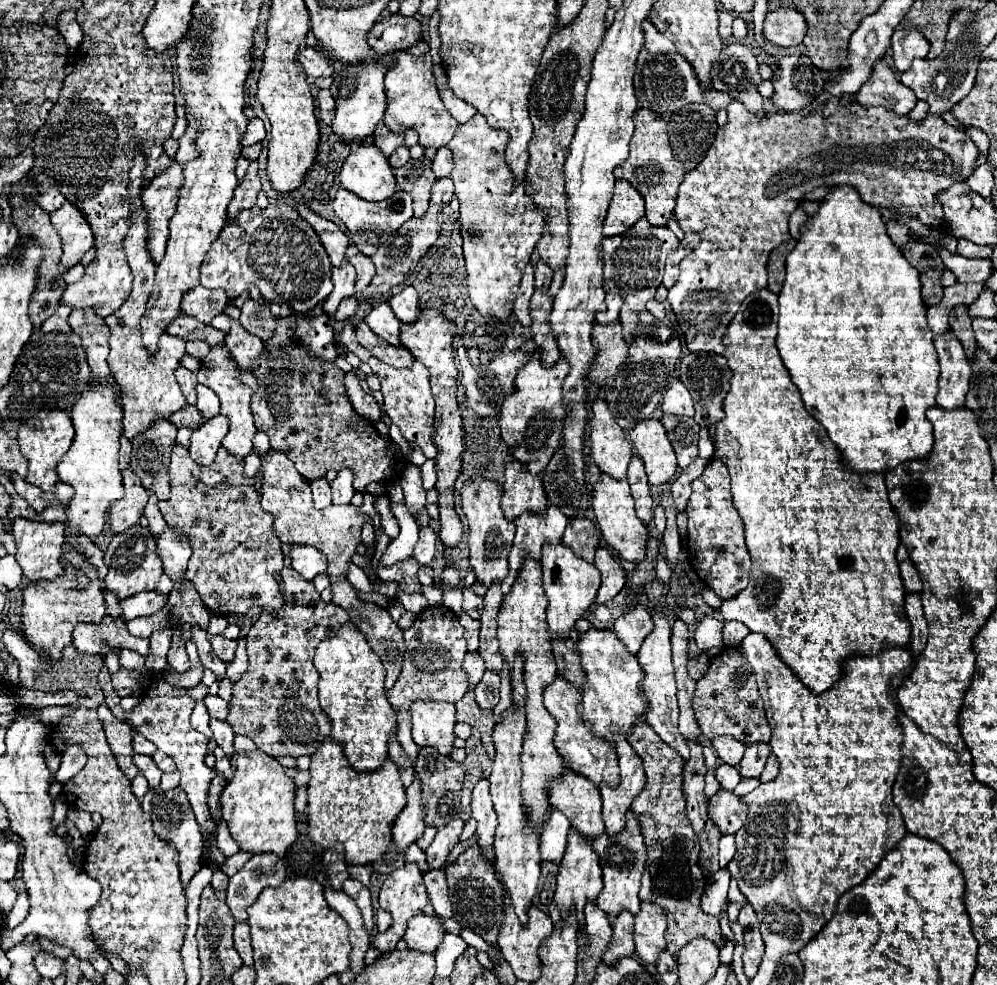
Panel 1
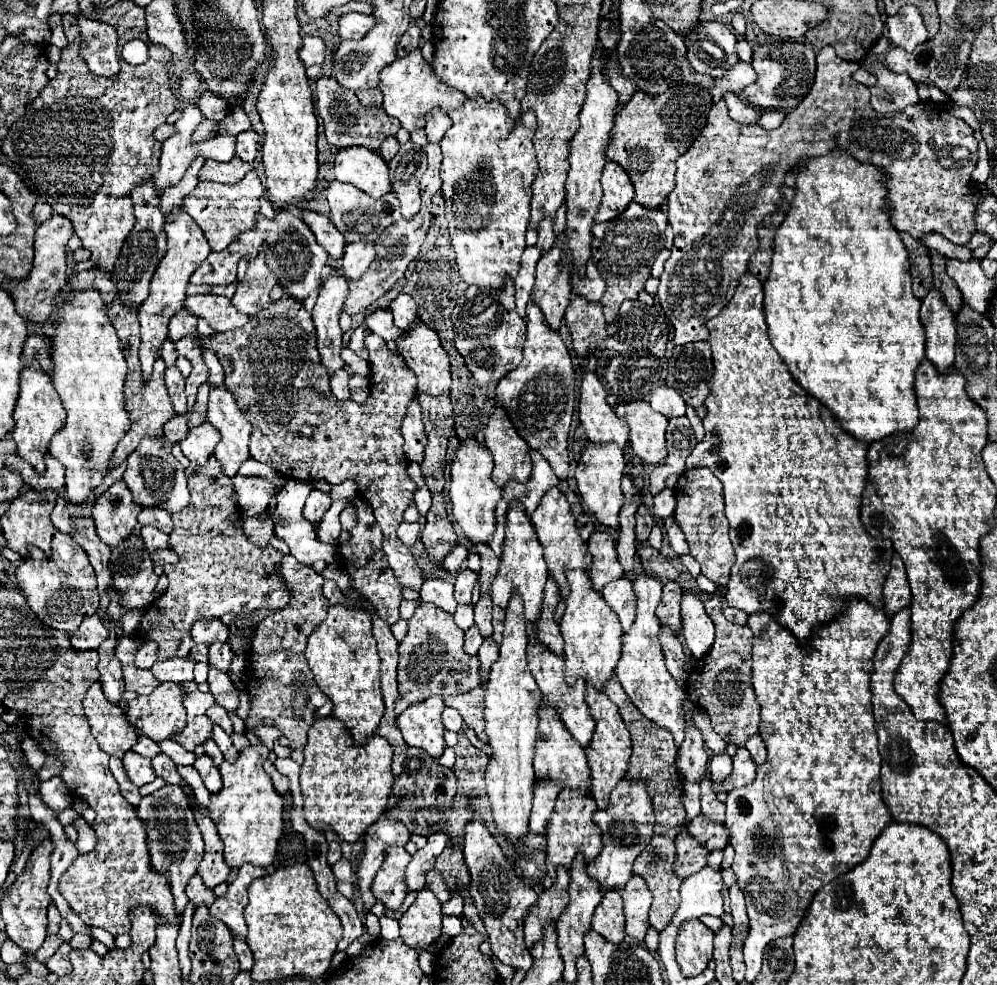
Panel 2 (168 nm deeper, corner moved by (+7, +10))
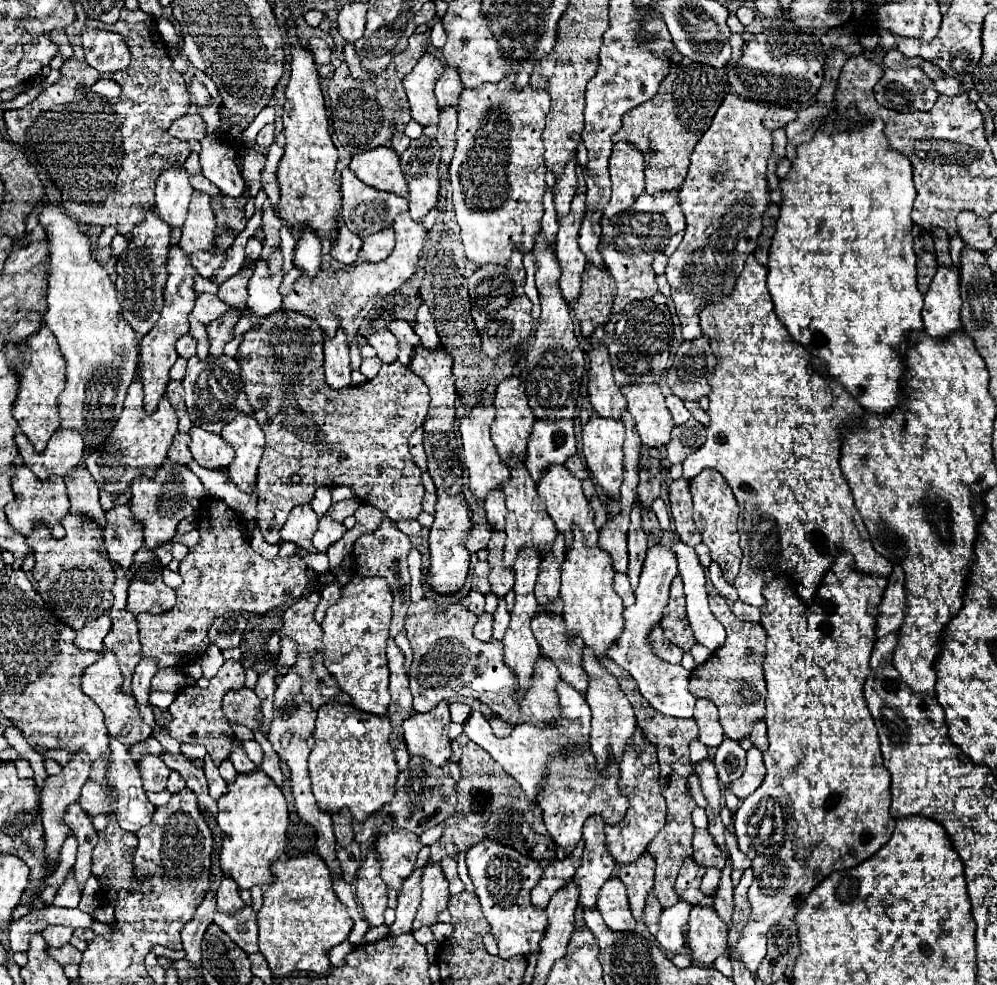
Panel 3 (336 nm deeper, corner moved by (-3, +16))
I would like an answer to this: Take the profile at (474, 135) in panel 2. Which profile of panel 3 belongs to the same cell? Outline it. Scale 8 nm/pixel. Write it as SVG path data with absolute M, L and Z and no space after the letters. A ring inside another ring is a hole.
M512 76L498 84L482 84L480 88L464 88L458 104L458 130L456 150L450 162L450 184L456 220L462 230L464 250L474 264L510 264L510 254L520 250L530 252L540 232L540 220L544 214L542 196L546 192L546 166L544 166L544 120L550 108L550 96L546 90L514 90Z

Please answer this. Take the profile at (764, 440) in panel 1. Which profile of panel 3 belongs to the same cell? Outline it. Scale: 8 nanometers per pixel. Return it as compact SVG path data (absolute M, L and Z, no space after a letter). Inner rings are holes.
M750 256L746 260L746 266L744 266L744 272L740 274L738 282L736 282L736 288L730 296L726 296L722 302L718 304L712 304L712 306L706 306L702 312L700 312L700 324L702 324L702 330L704 330L704 336L710 338L710 346L712 346L712 352L716 354L716 368L714 368L714 376L710 378L710 386L712 386L712 392L710 392L710 408L708 408L708 416L710 416L710 426L706 428L706 442L704 446L700 446L692 456L688 456L682 464L684 464L684 478L686 480L692 480L700 468L714 468L718 470L730 484L736 500L738 500L738 506L740 506L740 516L738 516L738 532L740 532L740 548L742 548L742 564L740 564L740 572L734 580L734 588L738 590L738 596L742 602L746 604L752 604L752 606L762 606L764 604L764 596L762 596L762 588L766 584L770 584L774 578L778 576L788 576L792 578L792 584L796 584L798 588L794 588L794 592L802 598L802 602L810 604L814 600L814 594L816 590L820 588L822 584L822 578L824 574L830 570L834 558L836 558L836 552L850 552L854 556L854 570L862 572L862 574L870 574L870 576L890 576L892 572L892 562L888 558L884 558L882 554L878 554L872 546L872 540L870 540L870 534L866 532L866 526L860 518L860 512L854 504L854 498L852 498L852 492L850 492L850 486L848 486L848 480L844 478L842 470L840 470L840 448L842 448L842 428L848 424L848 422L860 422L862 416L864 416L864 408L848 394L844 392L844 388L840 384L836 384L836 380L832 380L832 376L828 376L826 368L820 364L818 358L814 358L810 352L806 352L806 348L802 348L800 344L796 344L792 340L792 336L788 334L788 330L784 328L784 324L776 318L774 314L774 306L772 306L772 300L770 300L770 294L768 294L768 288L766 288L766 276L768 276L768 270L756 262L754 256Z

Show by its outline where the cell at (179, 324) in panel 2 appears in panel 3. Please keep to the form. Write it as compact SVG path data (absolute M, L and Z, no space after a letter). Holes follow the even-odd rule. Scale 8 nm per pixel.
M188 332L188 334L182 334L182 338L176 342L176 352L184 358L190 358L194 356L194 350L196 350L196 340L194 336Z

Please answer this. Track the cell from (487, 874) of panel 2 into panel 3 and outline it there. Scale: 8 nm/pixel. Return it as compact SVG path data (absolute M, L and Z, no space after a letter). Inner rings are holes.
M482 840L466 852L468 874L476 886L476 896L482 904L482 912L492 928L492 936L498 942L500 956L526 956L540 950L538 942L546 928L546 914L530 904L530 892L542 878L542 868L538 862L522 856L518 850Z

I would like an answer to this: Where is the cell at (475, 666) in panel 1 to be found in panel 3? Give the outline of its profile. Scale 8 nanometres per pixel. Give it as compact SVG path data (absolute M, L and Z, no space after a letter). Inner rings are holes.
M484 612L482 616L478 616L478 622L474 626L474 636L482 642L488 642L492 638L492 614Z

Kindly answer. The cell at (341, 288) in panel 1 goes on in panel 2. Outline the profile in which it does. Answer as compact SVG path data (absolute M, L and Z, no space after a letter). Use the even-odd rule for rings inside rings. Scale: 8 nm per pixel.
M330 274L320 288L320 296L312 310L320 362L328 370L328 376L346 366L344 360L340 358L342 330L338 326L338 316L346 296L348 296L348 282L344 278L338 278L336 274Z

